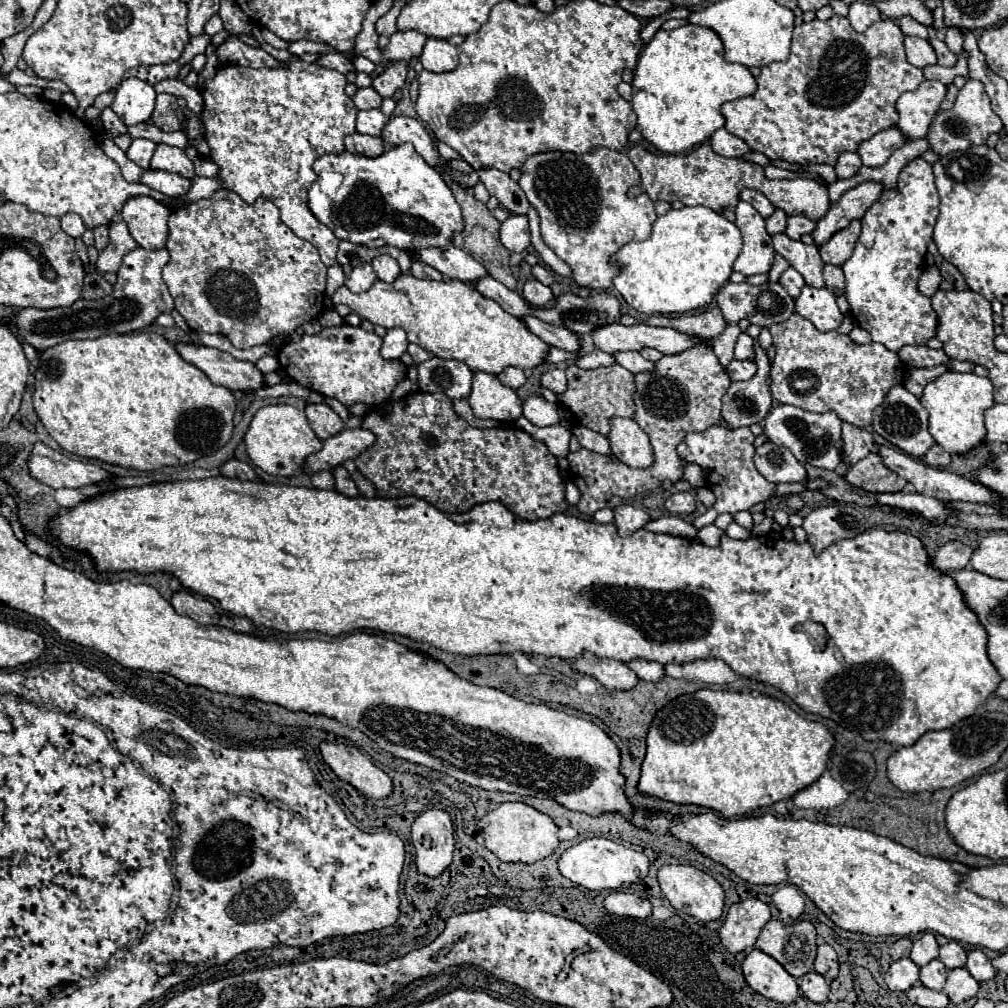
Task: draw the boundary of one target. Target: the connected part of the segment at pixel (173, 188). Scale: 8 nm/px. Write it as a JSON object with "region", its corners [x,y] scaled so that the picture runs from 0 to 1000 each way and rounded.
{"region":[[[146,169],[140,177],[142,183],[146,183],[152,188],[158,188],[162,192],[166,192],[168,196],[176,196],[188,190],[189,187],[189,179],[178,173],[170,173],[170,171],[162,171],[162,169]]]}

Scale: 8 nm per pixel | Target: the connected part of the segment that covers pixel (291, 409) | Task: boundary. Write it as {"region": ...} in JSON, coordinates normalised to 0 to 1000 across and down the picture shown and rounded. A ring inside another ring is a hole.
{"region":[[[287,401],[261,403],[249,417],[243,429],[243,446],[253,462],[271,472],[295,472],[301,468],[301,458],[307,450],[318,444],[318,437],[309,427],[303,409]]]}

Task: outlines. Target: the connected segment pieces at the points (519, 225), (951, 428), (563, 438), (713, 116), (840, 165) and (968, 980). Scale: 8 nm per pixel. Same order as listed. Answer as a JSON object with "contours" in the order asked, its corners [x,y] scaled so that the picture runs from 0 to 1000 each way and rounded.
{"contours":[[[[507,212],[499,222],[497,222],[497,242],[505,250],[519,250],[525,246],[525,220],[523,214]]],[[[939,367],[930,377],[918,383],[914,401],[922,409],[922,429],[928,438],[943,450],[957,450],[959,446],[971,442],[979,431],[975,423],[975,409],[987,401],[985,383],[977,373]]],[[[517,413],[513,419],[511,419],[517,427],[521,427],[523,431],[527,431],[531,437],[537,437],[543,440],[545,448],[549,452],[563,452],[564,450],[564,435],[566,435],[566,427],[557,423],[557,421],[551,421],[551,423],[541,423],[541,425],[535,425],[531,421],[527,421],[521,413]]],[[[680,24],[666,32],[654,30],[650,38],[638,48],[630,75],[628,75],[628,111],[632,113],[632,127],[636,129],[638,137],[646,141],[656,151],[664,153],[678,153],[691,143],[697,143],[705,137],[705,133],[719,125],[719,117],[715,113],[715,105],[723,99],[747,95],[751,89],[749,75],[737,63],[723,63],[719,58],[719,48],[713,34],[699,26]]],[[[834,151],[828,169],[830,169],[832,179],[836,179],[836,177],[848,175],[854,165],[856,165],[856,163],[854,163],[854,157],[852,157],[850,151]]],[[[959,960],[941,962],[939,976],[938,976],[936,984],[941,988],[941,992],[945,996],[951,996],[955,992],[965,990],[969,986],[969,982],[971,982],[971,974],[961,966]]]]}

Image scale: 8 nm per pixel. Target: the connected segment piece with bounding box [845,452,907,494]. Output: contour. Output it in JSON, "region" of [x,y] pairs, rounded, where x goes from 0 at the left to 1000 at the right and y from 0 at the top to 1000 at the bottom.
{"region":[[[864,448],[860,454],[852,456],[850,460],[842,462],[838,476],[848,482],[854,484],[858,488],[894,488],[896,482],[900,480],[900,476],[896,476],[894,472],[890,472],[888,468],[884,468],[872,450]]]}

